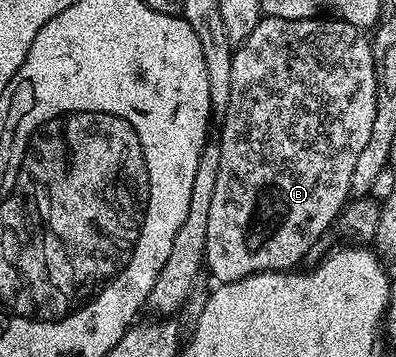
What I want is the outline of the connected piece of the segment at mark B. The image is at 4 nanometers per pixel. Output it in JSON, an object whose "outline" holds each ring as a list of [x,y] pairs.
{"outline":[[[263,16],[252,28],[252,36],[237,43],[232,60],[232,96],[228,100],[220,135],[220,172],[216,172],[216,188],[212,192],[212,204],[208,211],[208,244],[205,269],[215,278],[215,283],[239,282],[249,274],[290,272],[299,261],[305,259],[308,248],[324,236],[324,232],[338,218],[342,207],[351,197],[352,172],[368,135],[372,133],[372,120],[376,120],[376,92],[378,81],[374,71],[374,48],[369,37],[361,29],[333,16],[316,18],[272,18]]]}

